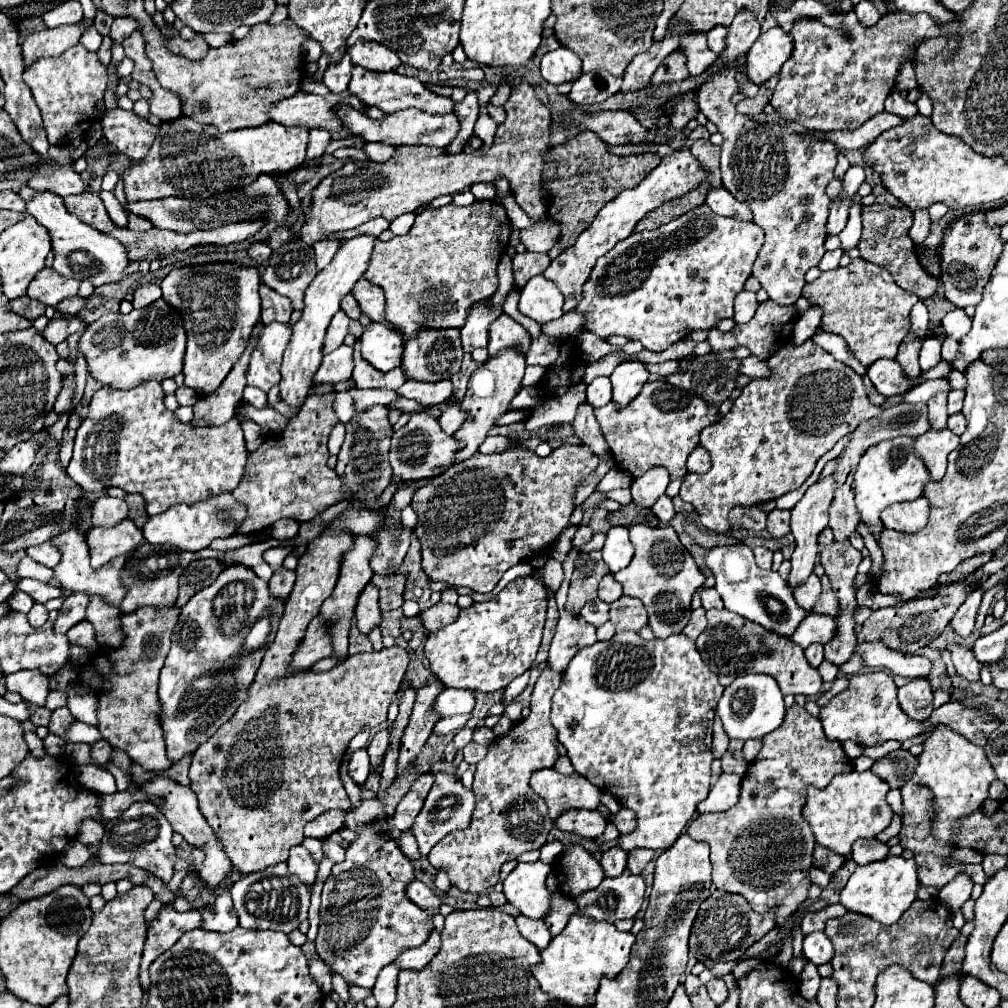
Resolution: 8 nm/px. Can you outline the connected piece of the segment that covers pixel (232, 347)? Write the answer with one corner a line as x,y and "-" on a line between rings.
207,263
201,267
175,267
163,281
163,299
175,307
187,331
187,351
183,361
185,385
199,395
211,395
243,355
253,327
259,323
259,283
257,267
237,263

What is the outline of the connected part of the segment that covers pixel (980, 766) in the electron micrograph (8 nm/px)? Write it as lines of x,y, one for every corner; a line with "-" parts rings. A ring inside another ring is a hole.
937,725
931,737
923,743
923,751
917,757
917,769
911,777
913,783
919,783
933,793
933,839
955,845
955,827
963,823
971,813
975,813
977,807
981,807
981,803
987,799
987,791
993,779
995,775
989,761
985,759
983,747
973,745
951,727

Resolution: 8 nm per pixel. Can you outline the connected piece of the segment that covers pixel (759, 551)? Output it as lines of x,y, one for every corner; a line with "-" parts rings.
755,547
755,561
761,569
771,569
771,559
773,559
773,551
769,551
767,547

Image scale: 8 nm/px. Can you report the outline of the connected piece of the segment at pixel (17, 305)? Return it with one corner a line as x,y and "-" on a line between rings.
27,295
17,297
17,299
11,299
9,303
11,303
11,309
13,309
17,315
21,315
21,317
25,317
25,319
29,319
29,321
35,321
37,317
41,317
41,315
45,313
45,305
39,303
39,301
29,299

